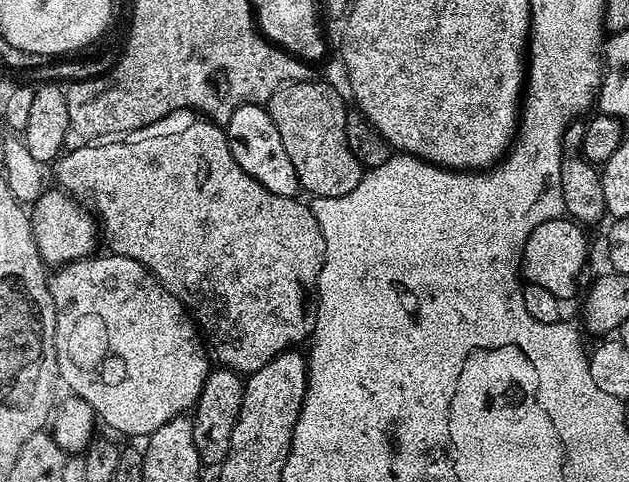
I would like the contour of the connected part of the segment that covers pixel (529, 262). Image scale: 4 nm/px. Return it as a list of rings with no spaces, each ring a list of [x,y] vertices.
[[[570,217],[545,221],[545,225],[537,225],[525,241],[521,275],[526,282],[542,285],[549,289],[553,297],[568,301],[575,295],[579,287],[579,274],[587,263],[587,235],[582,226]]]

